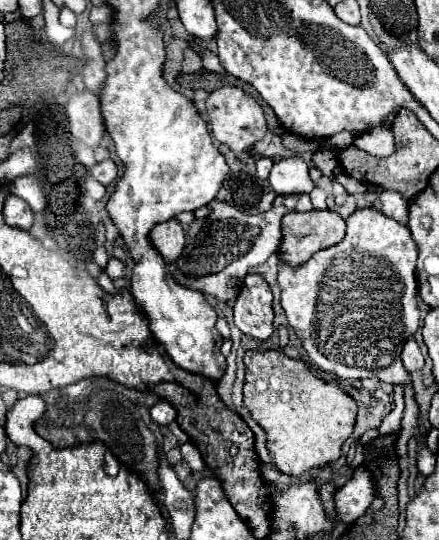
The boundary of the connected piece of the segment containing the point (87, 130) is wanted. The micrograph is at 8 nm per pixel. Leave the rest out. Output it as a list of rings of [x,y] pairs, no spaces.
[[[73,93],[65,113],[69,117],[73,137],[91,149],[97,149],[105,135],[105,121],[99,99],[95,99],[91,93]]]

